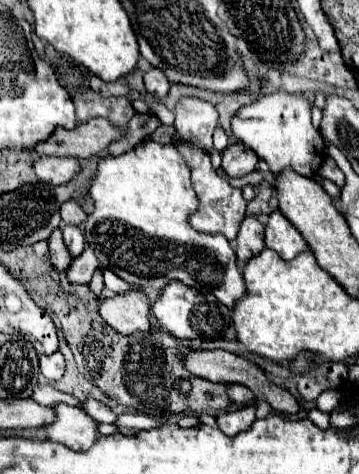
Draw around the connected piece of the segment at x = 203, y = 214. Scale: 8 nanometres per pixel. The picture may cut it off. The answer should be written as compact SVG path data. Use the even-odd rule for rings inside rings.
M185 144L185 146L179 146L179 152L183 154L187 166L191 168L191 182L193 182L193 188L195 188L197 200L199 200L199 208L197 208L197 212L193 212L189 216L189 224L201 234L215 234L217 232L217 234L223 234L229 242L233 242L237 236L239 224L245 218L245 206L247 206L241 190L233 188L225 178L221 178L213 170L209 154L205 150Z

